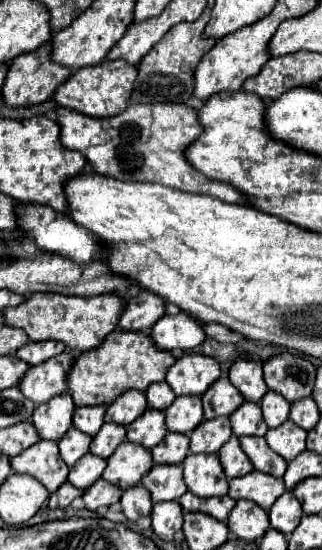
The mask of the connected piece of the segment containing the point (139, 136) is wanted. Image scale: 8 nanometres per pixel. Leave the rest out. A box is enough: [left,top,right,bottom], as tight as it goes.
[56,104,244,204]

